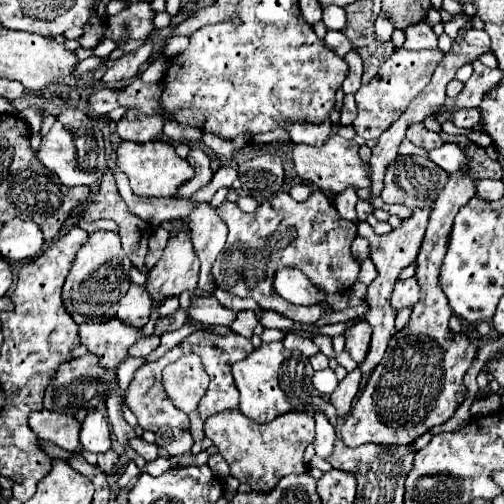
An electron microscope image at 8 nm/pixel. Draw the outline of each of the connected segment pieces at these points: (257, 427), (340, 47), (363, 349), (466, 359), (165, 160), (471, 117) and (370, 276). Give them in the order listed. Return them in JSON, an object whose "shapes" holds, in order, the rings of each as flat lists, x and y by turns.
{"shapes":[[[238,410,210,416,204,422,204,434,218,446,222,458,230,464,230,474,256,492,272,490,288,474,304,474,302,454,314,442,314,416,308,410,282,414,268,424,254,424]],[[328,30,326,36,324,36,324,46,328,46,332,52,336,52,338,56,344,56,348,50,352,50,352,44,350,40,342,34,342,32,334,32,334,30]],[[358,322,346,330,346,352,354,358,354,362,364,362,370,346,372,328,368,322]],[[454,172,440,192,440,198,434,202,426,236,416,260,416,278,422,288,420,300,414,306,410,322,390,338,384,358,370,374,362,396,340,428,340,436,350,448,366,442,410,444,432,426,444,424,466,398,462,378,476,356,476,346,464,334,452,334,448,330,450,306,446,294,440,290,440,262,448,250,452,222,460,206,468,204,474,194,476,182,464,172]],[[150,140,144,144,138,142,120,142,118,146,118,166,130,180,130,188,136,196,146,198,174,198,178,188,188,182,194,174,188,160,180,158,174,152,174,146,164,140]],[[476,108,458,110,458,112,454,112,454,116,452,116,452,122,454,122,456,126,460,126,460,128,466,128,466,130,470,130,470,128,476,128,476,126,480,124,480,112,478,112]],[[364,260,364,262,360,264,360,274,358,274,358,282,362,282,362,284,370,284,370,282,372,282,374,278,376,278,376,266,374,266,372,262]]]}

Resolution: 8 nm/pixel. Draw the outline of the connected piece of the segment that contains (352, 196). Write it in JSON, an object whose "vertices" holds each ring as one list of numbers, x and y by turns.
{"vertices":[[344,190,344,194,336,194,334,196,334,206,338,210,338,214,346,220,356,220,356,210,354,210,354,204,356,204,358,196,356,196,356,190]]}

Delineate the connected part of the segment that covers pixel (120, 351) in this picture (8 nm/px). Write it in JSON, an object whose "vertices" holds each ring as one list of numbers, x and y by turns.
{"vertices":[[116,318,102,324,80,324,78,334,80,344,84,344,88,352,98,358,100,366,110,372,116,372,118,364,126,360,128,348,142,338,138,328,126,326]]}

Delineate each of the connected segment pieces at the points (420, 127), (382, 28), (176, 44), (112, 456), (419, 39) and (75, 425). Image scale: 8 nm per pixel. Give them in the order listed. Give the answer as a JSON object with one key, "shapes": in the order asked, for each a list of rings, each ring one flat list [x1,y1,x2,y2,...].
{"shapes":[[[414,124,414,126,410,126,408,132,406,132,406,138,408,138,412,144,416,144,416,146,420,146,420,148,424,148,424,150,434,150,434,148,440,148,440,146,444,144,444,140,442,140,436,132,426,130,424,124]],[[380,14,378,20,376,20,374,30,379,41,388,42,392,36,392,32,394,32,394,26,392,26,392,22,384,14]],[[169,36,166,38,163,44,164,56,167,59,173,58,182,53,189,44,189,38,187,36]],[[108,450,108,452,104,452,104,454,98,456,98,468,104,470,104,472,114,474,114,468,112,466,114,466,116,460,118,460,118,454,114,450]],[[418,22,414,26,408,26,404,48,406,50,426,50,426,48,436,50,438,48,438,38,426,22]],[[40,410,30,414,28,426,38,438,50,440,58,444,62,450,76,452,80,446,80,440,78,440,80,422,74,416,58,414,52,410]]]}

